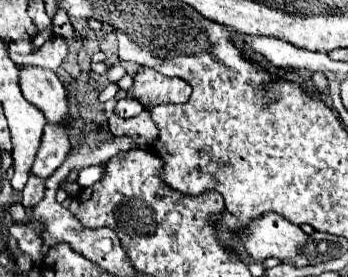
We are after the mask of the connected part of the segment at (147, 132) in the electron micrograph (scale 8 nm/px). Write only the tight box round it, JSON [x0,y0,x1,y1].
[103,99,157,149]

